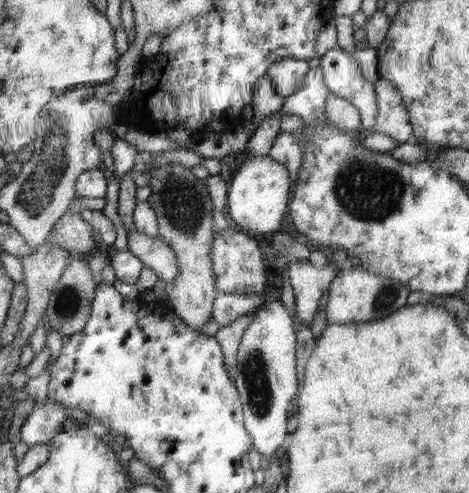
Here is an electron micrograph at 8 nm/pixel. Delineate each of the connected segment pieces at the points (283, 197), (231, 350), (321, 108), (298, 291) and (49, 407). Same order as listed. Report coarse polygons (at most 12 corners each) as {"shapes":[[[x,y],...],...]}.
{"shapes":[[[242,161],[225,213],[254,236],[280,231],[292,194],[287,165]],[[256,312],[216,326],[212,331],[223,347],[227,372],[238,375],[240,342],[255,322]],[[320,70],[283,97],[282,117],[299,116],[316,128],[327,118],[330,93]],[[308,260],[290,262],[296,320],[310,327],[320,298],[339,274]],[[36,405],[20,428],[29,446],[47,444],[69,419],[66,405]]]}

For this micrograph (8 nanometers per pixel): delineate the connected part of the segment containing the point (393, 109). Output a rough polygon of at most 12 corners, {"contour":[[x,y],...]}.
{"contour":[[378,78],[379,114],[374,132],[399,145],[415,142],[404,96]]}

